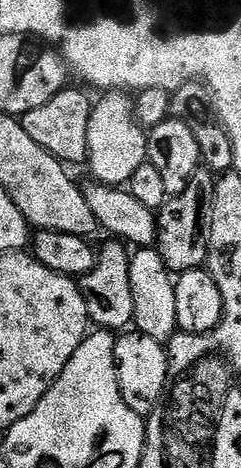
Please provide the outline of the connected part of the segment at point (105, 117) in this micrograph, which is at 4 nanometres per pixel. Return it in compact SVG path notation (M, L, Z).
M108 93L100 98L104 99L95 100L90 117L86 167L92 170L95 182L123 188L134 177L138 165L148 162L148 136L145 128L136 124L132 99L127 94Z

